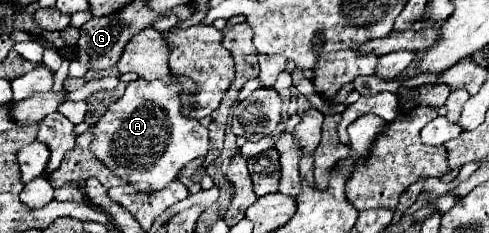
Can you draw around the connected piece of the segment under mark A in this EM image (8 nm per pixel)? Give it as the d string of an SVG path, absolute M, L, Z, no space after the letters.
M172 76L170 82L148 82L138 78L130 82L124 96L112 102L104 116L92 126L92 154L100 158L112 174L124 178L130 186L144 194L164 188L176 178L176 172L184 164L198 156L206 156L208 152L208 128L196 118L182 114L182 94L194 98L196 84L190 82L190 78L178 80Z

